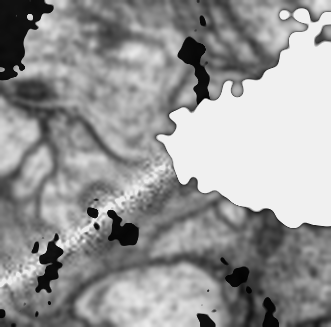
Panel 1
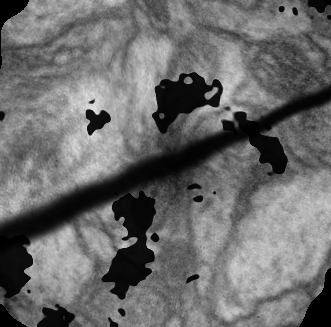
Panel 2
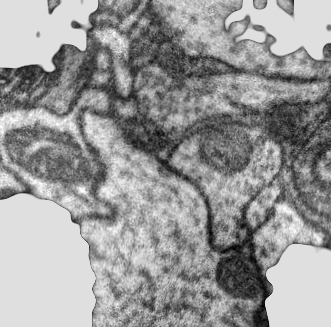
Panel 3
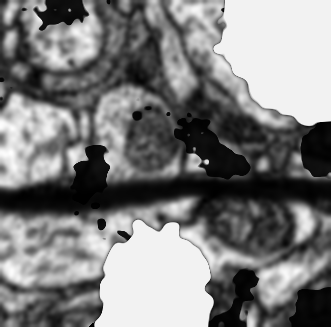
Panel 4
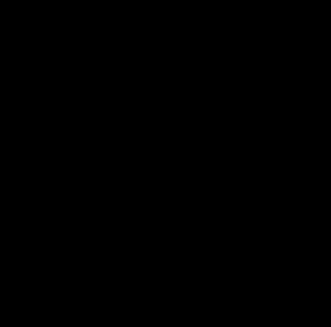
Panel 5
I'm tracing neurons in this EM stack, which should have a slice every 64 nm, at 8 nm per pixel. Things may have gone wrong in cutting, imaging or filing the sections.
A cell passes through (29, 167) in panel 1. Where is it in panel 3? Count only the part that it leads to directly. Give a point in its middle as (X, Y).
(257, 210)

